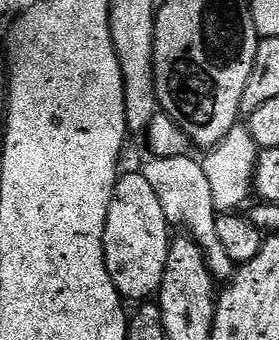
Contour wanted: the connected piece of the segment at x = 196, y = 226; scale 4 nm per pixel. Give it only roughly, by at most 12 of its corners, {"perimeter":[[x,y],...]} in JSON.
{"perimeter":[[152,156],[141,165],[168,226],[180,225],[216,279],[237,266],[217,239],[202,160]]}

